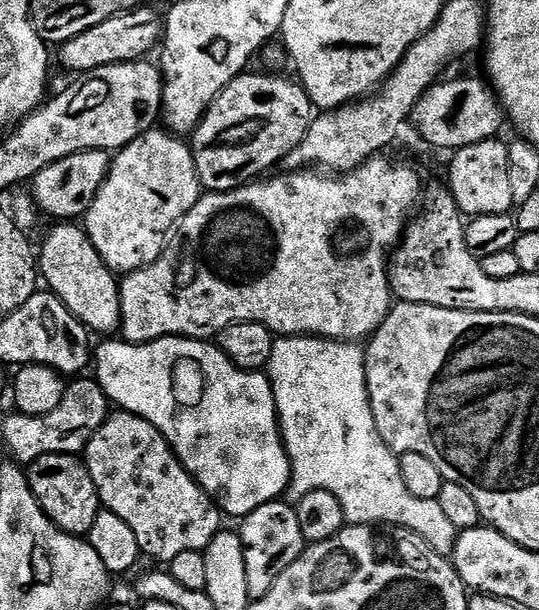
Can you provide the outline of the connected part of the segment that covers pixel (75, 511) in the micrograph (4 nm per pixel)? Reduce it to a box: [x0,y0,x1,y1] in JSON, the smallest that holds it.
[26,454,101,535]

